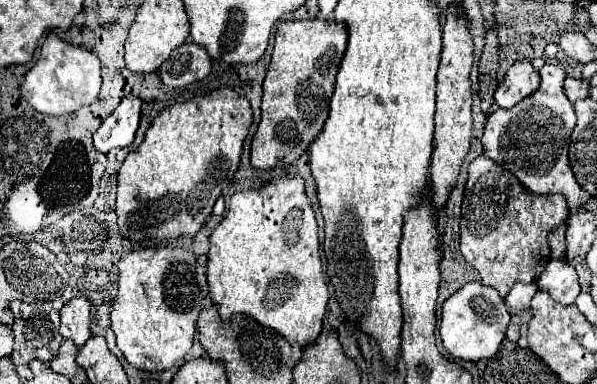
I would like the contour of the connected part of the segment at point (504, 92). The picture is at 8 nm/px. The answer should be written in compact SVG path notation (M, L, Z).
M528 59L524 61L516 61L508 71L504 81L498 85L494 99L498 103L498 107L502 109L510 109L516 103L520 103L526 95L534 93L538 89L540 77L538 71L530 65Z

